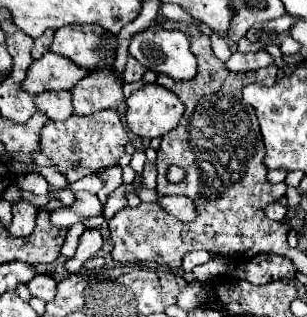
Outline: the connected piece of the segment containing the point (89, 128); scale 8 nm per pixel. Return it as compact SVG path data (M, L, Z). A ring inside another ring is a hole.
M115 109L99 111L87 117L73 115L67 121L47 121L41 129L41 153L45 153L55 167L89 167L93 171L103 171L117 165L119 157L125 153L127 133L121 125L119 113Z

